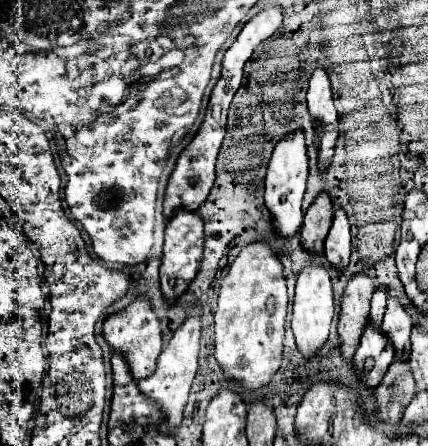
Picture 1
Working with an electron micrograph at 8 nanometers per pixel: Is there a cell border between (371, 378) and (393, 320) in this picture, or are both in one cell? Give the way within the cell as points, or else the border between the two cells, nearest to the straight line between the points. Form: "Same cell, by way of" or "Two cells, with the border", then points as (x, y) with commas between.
Two cells, with the border (381, 329), (381, 331), (389, 338), (390, 344), (394, 349), (395, 359)

